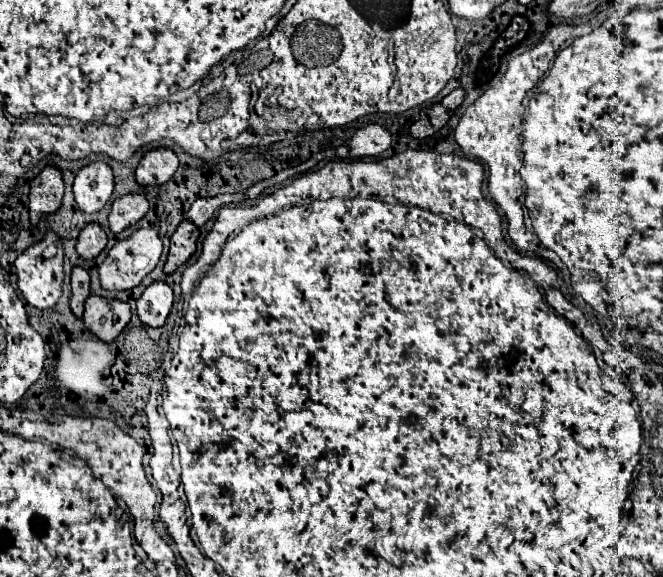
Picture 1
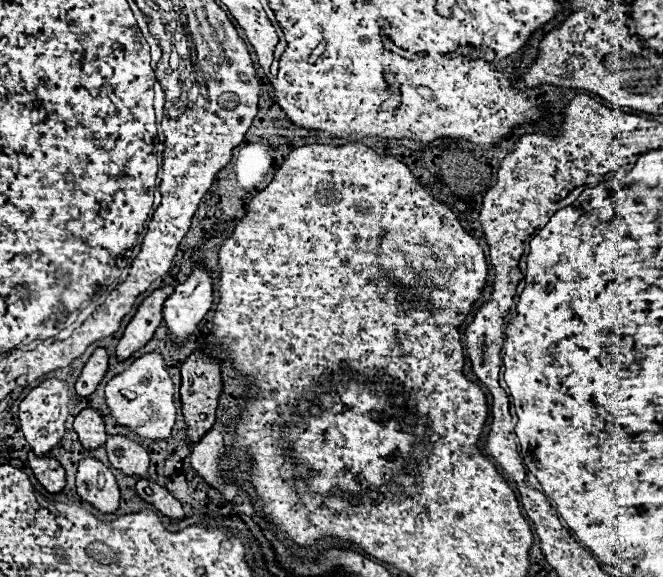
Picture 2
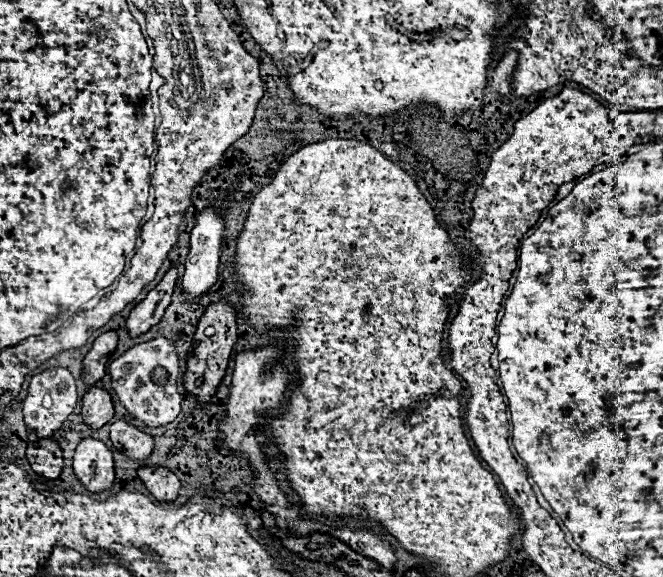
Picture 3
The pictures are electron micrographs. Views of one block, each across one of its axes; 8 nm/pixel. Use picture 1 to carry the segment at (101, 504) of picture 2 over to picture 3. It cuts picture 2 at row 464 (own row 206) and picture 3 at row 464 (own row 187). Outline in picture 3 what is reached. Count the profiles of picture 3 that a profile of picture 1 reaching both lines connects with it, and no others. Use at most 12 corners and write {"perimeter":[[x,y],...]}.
{"perimeter":[[92,436],[74,452],[74,474],[90,492],[114,484],[110,448]]}

